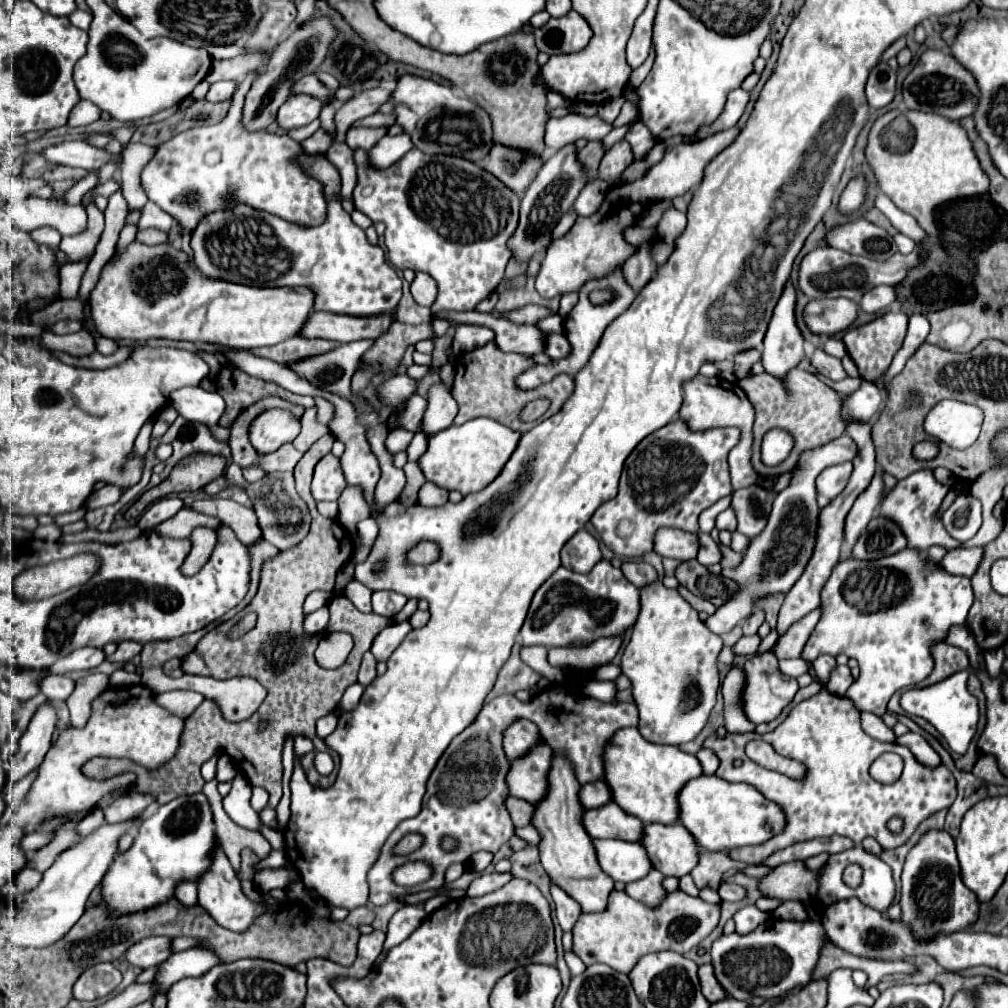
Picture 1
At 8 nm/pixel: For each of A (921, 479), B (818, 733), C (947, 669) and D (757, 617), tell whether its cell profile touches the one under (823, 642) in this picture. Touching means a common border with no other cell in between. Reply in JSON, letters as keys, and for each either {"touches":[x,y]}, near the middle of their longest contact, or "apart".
{"A":{"touches":[914,549]},"B":{"touches":[852,703]},"C":{"touches":[932,659]},"D":"apart"}

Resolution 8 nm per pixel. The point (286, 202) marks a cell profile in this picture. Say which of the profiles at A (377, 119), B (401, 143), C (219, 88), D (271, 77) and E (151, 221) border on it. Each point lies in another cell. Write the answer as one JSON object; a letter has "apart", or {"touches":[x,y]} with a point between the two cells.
{"A":"apart","B":"apart","C":{"touches":[235,91]},"D":{"touches":[241,112]},"E":{"touches":[162,209]}}

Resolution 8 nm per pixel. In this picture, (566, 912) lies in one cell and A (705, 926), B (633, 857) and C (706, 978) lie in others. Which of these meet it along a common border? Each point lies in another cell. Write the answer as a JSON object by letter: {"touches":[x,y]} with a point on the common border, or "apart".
{"A":{"touches":[576,921]},"B":"apart","C":"apart"}

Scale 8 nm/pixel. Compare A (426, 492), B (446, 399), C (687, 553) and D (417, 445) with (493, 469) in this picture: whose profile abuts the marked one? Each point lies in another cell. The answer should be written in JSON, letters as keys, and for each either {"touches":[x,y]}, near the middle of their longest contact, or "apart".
{"A":{"touches":[437,485]},"B":{"touches":[440,430]},"C":"apart","D":{"touches":[425,449]}}

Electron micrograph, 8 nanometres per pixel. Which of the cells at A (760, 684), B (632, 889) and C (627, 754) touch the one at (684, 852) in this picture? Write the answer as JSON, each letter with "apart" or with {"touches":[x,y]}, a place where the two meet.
{"A":"apart","B":{"touches":[658,871]},"C":{"touches":[661,823]}}

